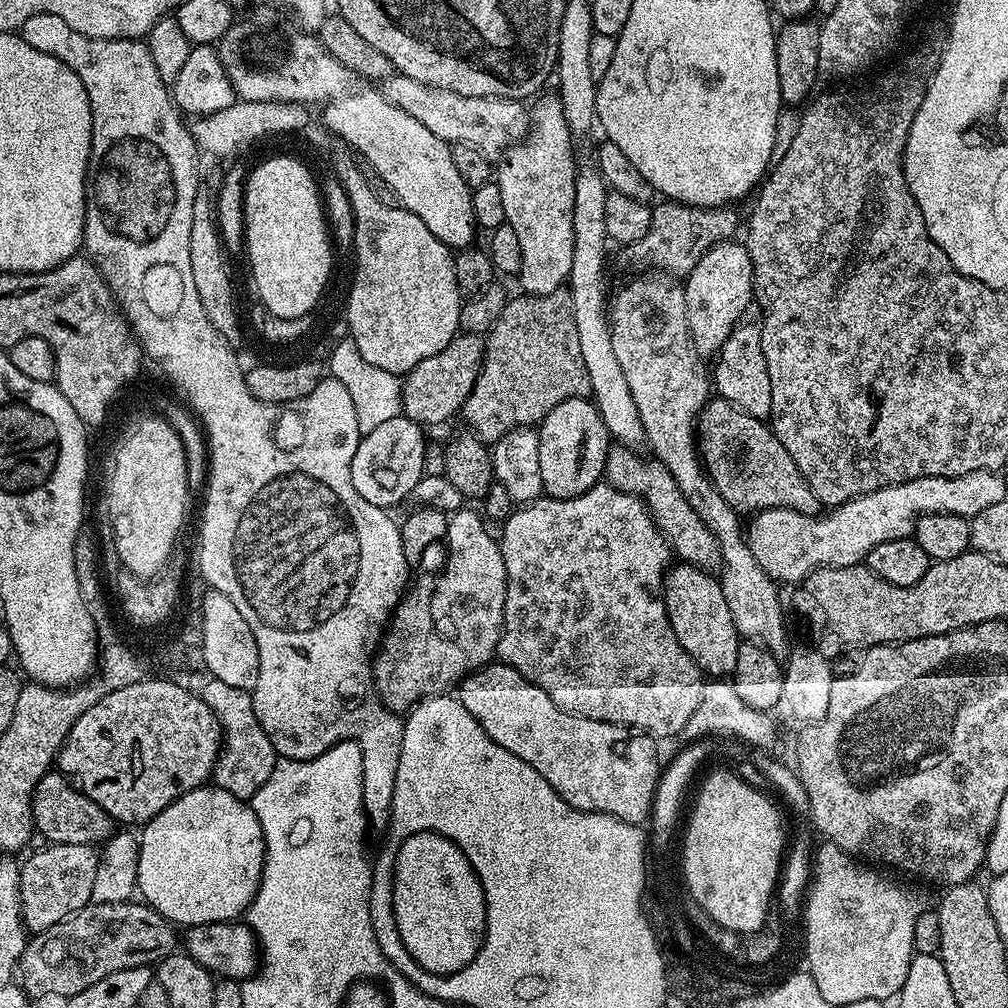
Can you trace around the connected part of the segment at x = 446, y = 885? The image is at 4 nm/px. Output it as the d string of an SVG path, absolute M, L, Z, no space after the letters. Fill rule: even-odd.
M419 832L399 843L396 852L396 866L392 879L395 924L399 937L407 952L428 973L448 976L464 969L484 943L485 920L488 909L485 906L485 891L477 872L470 866L460 847L436 832Z

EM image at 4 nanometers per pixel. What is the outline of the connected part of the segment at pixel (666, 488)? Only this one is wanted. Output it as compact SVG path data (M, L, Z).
M609 447L608 461L604 467L607 483L611 484L613 488L643 500L657 530L668 541L669 549L675 555L677 552L683 563L693 564L695 568L701 568L703 572L709 574L715 573L721 567L720 547L712 531L700 521L694 506L690 506L690 502L686 502L682 490L678 490L678 482L674 482L674 478L670 474L670 470L666 470L666 466L662 466L659 462L653 462L651 459L643 460L642 457L636 455L640 454L630 448Z

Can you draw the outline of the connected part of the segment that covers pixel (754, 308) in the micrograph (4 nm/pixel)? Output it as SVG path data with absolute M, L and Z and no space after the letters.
M753 302L734 322L730 338L722 342L720 351L715 357L716 376L714 372L714 392L719 399L733 404L738 410L754 418L767 421L772 415L770 398L770 370L766 370L766 354L762 354L762 322L764 315L760 305Z

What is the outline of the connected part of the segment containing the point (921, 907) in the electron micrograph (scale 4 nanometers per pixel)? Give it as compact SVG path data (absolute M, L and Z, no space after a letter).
M824 842L814 852L814 875L811 877L810 887L807 889L807 903L803 905L804 911L804 956L808 959L807 971L811 972L814 982L818 982L818 990L822 990L822 998L833 1006L847 1006L850 1002L862 1002L866 998L874 998L885 1002L891 1001L899 993L903 983L906 982L907 971L914 955L914 922L918 922L918 914L926 911L924 900L912 888L904 884L895 884L884 876L879 876L877 869L865 866L859 859L853 858L838 846Z

